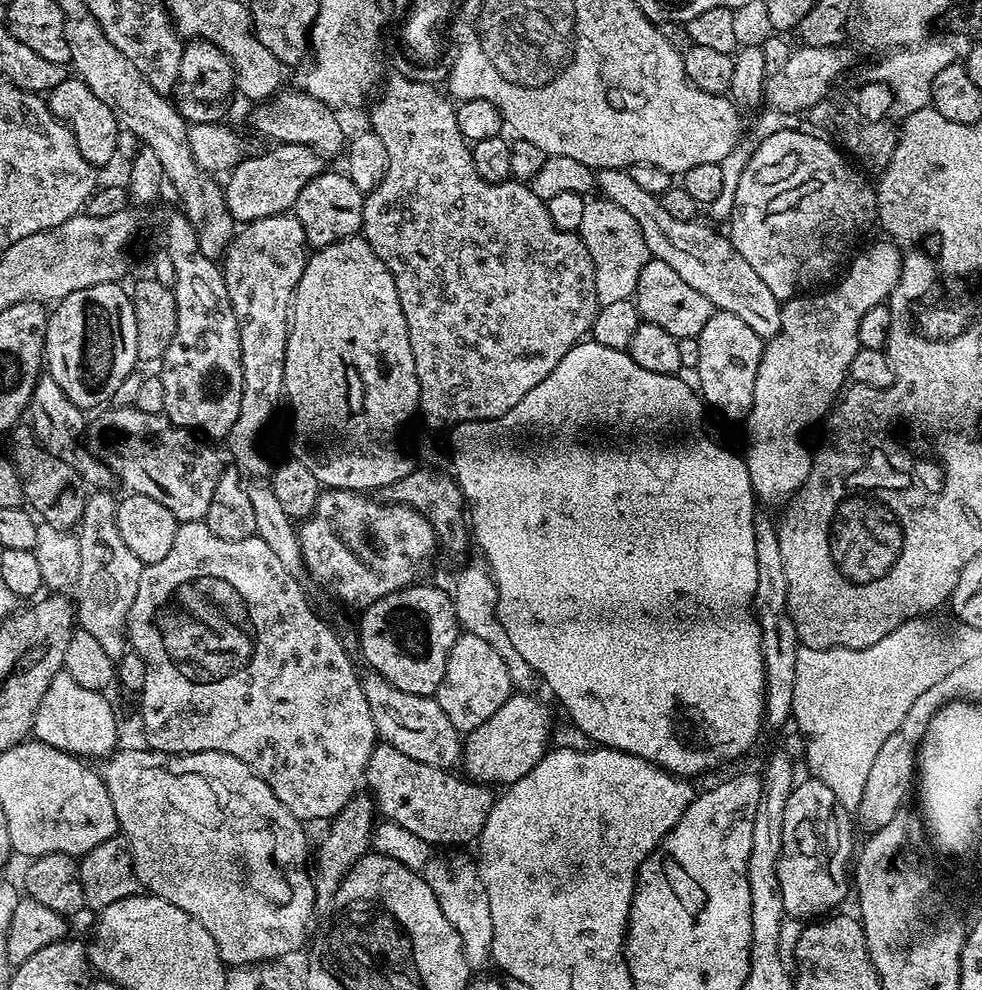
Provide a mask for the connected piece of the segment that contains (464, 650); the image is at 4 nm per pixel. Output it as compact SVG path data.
M465 631L454 642L454 646L450 650L450 658L446 658L446 674L434 697L438 706L442 706L442 714L446 714L446 718L450 718L450 726L454 726L461 734L472 732L478 726L482 726L482 722L486 722L486 718L491 718L497 710L502 710L502 702L509 700L512 695L514 695L514 689L501 655L485 639L475 637L474 634Z

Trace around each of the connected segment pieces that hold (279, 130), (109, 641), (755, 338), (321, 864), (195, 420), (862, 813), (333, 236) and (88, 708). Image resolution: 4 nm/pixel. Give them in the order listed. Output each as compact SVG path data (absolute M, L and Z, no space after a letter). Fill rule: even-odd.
M284 90L267 102L257 103L252 112L253 126L276 144L307 144L325 158L336 156L339 152L341 155L346 148L346 135L339 118L332 113L335 112L333 105L323 104L303 90L295 91Z
M108 490L93 491L84 507L84 517L79 522L82 566L74 585L74 616L82 631L95 638L112 660L120 662L126 655L126 645L129 643L128 621L132 609L136 607L138 582L142 582L144 564L136 557L134 550L122 542L122 534L118 534L118 500L112 494Z
M713 311L698 337L699 361L694 369L694 375L700 379L699 395L707 407L709 404L717 408L732 420L747 417L754 402L754 378L758 378L765 343L738 315Z
M357 794L346 802L342 811L333 816L327 825L328 837L320 844L320 849L314 852L314 894L317 909L327 910L332 906L332 899L338 886L344 880L344 875L366 855L372 848L372 829L378 820L378 808L371 795Z
M176 210L169 218L168 225L164 228L164 240L168 243L165 245L166 251L170 254L170 262L174 262L178 322L174 338L158 364L158 375L166 394L163 415L179 428L195 430L208 438L224 438L234 426L238 418L238 409L242 406L242 346L234 306L226 290L221 265L202 254L198 246L198 234L194 234L194 226L190 226L183 211Z
M956 671L947 678L942 678L937 684L930 686L926 694L918 694L914 706L910 706L906 718L902 718L898 730L894 730L894 734L890 734L890 738L882 742L882 750L878 750L874 763L870 766L870 774L866 774L866 786L862 790L862 800L858 802L854 810L856 824L864 831L864 834L882 830L882 826L897 819L899 812L896 811L903 806L904 795L908 792L908 783L910 785L913 783L914 773L917 771L917 749L924 737L927 724L939 708L948 701L955 701L963 697L966 691L966 677L961 673Z
M343 171L319 172L298 194L294 214L298 222L302 222L302 230L306 234L309 245L319 250L339 240L348 240L363 229L362 210L364 209L365 193L354 186L352 179Z
M60 671L52 679L50 686L46 686L42 702L38 702L31 735L44 744L68 752L72 756L87 758L89 761L96 759L99 761L101 758L111 756L118 748L116 712L106 697L104 692L86 690L86 686L74 682L74 678L70 678L68 672Z

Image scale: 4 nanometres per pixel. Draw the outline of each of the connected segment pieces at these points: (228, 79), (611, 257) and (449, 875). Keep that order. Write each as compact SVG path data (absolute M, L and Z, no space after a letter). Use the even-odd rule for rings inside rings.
M189 39L184 45L182 66L174 89L174 103L181 118L187 120L189 125L221 123L232 104L232 92L234 96L236 91L236 72L232 68L232 59L208 40Z
M605 198L589 199L578 235L590 251L595 266L595 292L600 304L629 299L634 293L642 267L652 258L641 228L626 210Z
M442 854L429 857L424 864L422 875L430 890L438 900L438 906L445 914L458 936L462 939L463 953L466 954L467 966L471 971L489 967L493 940L493 923L489 906L489 895L486 894L485 884L480 878L479 868L468 855Z

